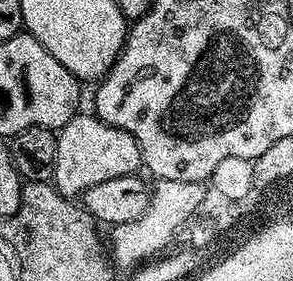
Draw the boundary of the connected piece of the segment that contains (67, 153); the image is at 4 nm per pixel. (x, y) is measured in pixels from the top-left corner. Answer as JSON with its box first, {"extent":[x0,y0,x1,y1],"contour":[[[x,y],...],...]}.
{"extent":[53,113,143,196],"contour":[[[77,113],[57,131],[57,165],[53,182],[62,195],[82,196],[101,181],[113,181],[113,177],[136,174],[143,167],[143,154],[137,141],[125,129],[114,123],[101,121],[94,113]]]}

